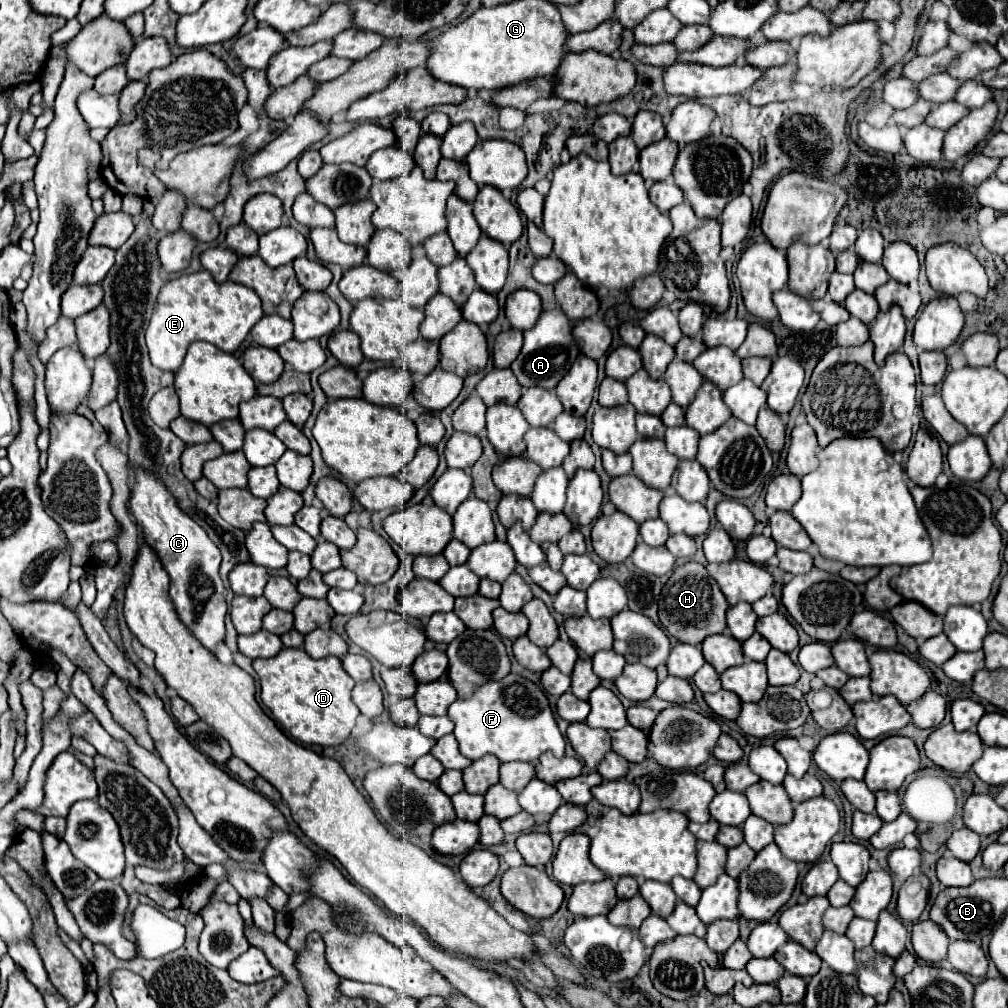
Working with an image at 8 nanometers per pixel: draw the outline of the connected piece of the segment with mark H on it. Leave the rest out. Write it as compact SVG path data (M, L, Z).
M694 560L678 566L674 574L662 588L660 594L660 624L676 640L698 646L710 634L722 634L726 630L726 610L728 602L720 592L716 580L706 572L706 568Z

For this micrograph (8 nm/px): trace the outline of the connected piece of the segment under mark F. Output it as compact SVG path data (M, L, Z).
M508 674L500 682L488 682L480 686L468 700L452 702L448 716L456 724L454 736L460 744L460 752L470 760L494 754L500 762L532 762L548 750L556 758L564 756L566 742L558 730L548 698L540 686L518 674Z

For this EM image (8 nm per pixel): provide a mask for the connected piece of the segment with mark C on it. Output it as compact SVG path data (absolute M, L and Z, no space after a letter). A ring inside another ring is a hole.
M144 468L134 470L136 482L128 500L128 508L142 528L146 544L158 554L164 570L170 576L170 596L174 600L180 620L190 628L190 632L214 652L216 644L224 640L224 584L218 576L220 550L208 538L208 534L190 516L178 508L178 500L170 496L170 490L152 472Z

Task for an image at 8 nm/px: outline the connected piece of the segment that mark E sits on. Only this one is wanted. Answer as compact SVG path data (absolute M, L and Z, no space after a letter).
M206 270L182 274L168 280L158 294L152 320L146 330L150 360L160 370L176 372L186 356L188 346L196 340L208 340L220 350L234 352L262 316L262 304L252 288L234 284L230 280L216 284Z

